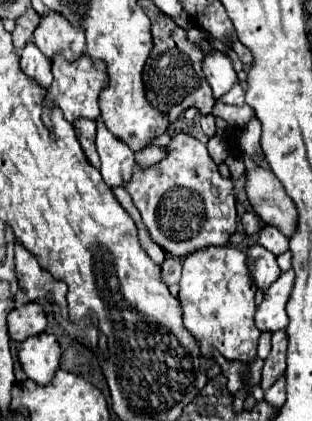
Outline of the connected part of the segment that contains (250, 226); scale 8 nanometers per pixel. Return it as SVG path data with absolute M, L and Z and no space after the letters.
M245 212L241 218L241 224L247 234L255 234L259 230L259 218L253 212Z

